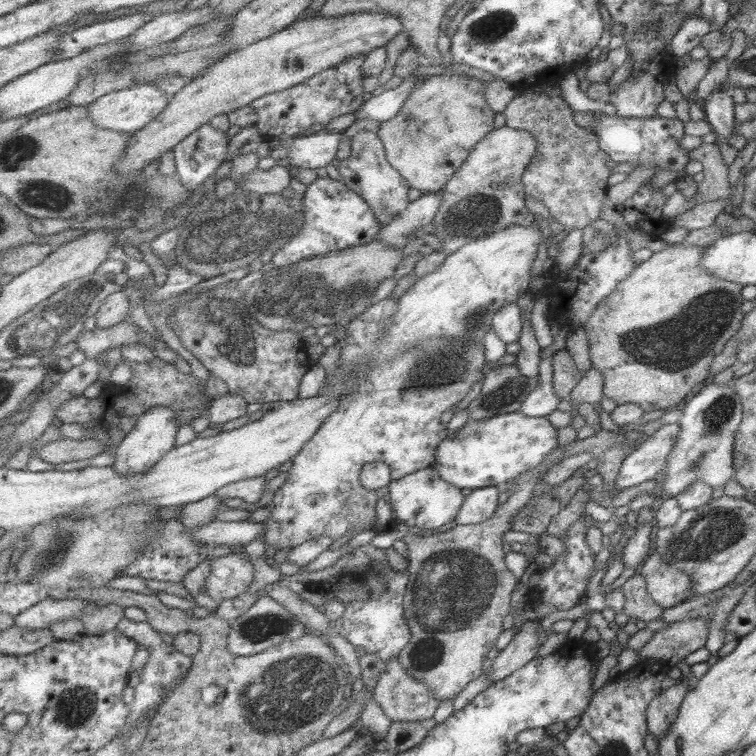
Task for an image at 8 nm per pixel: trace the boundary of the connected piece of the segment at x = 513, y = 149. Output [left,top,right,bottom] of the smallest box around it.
[432,126,537,255]

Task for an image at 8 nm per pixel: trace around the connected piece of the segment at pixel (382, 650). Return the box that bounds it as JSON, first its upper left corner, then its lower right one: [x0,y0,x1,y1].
[333,570,412,664]

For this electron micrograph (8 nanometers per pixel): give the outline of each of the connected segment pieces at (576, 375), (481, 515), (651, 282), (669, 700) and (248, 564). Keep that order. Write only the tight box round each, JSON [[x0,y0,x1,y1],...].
[[551,350,582,401],[453,486,498,525],[581,244,745,412],[646,672,690,738],[204,554,256,600]]

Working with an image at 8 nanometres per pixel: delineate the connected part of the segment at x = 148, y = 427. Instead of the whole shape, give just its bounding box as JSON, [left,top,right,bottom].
[113,407,179,478]

